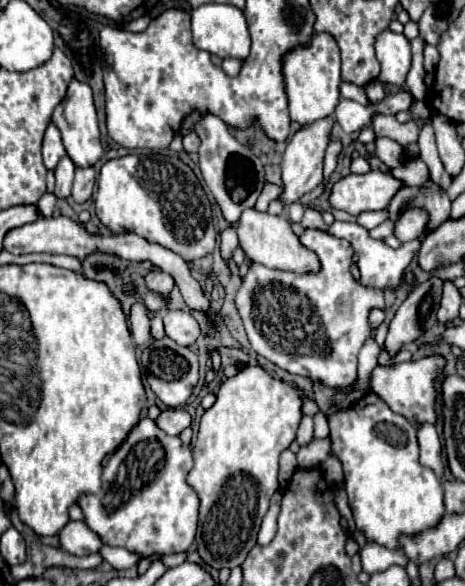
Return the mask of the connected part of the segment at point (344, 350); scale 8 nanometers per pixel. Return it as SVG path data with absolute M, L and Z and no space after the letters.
M305 229L299 235L299 241L303 247L307 247L319 257L321 269L315 273L291 273L291 271L279 271L259 263L251 263L235 297L237 311L243 319L251 347L259 355L275 363L277 367L289 373L311 377L315 381L323 381L329 387L351 385L357 379L357 353L363 347L365 339L369 335L375 335L375 331L371 331L367 323L369 309L371 307L385 309L383 291L367 289L357 279L353 279L349 271L353 247L349 241L333 237L327 231L319 231L319 229Z

